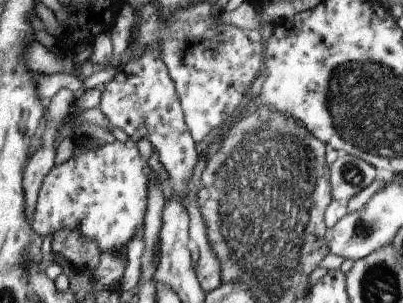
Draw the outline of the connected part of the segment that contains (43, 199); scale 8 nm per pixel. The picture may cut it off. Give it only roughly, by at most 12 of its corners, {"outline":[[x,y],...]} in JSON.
{"outline":[[129,139],[73,152],[40,186],[32,230],[102,253],[144,222],[150,168]]}

